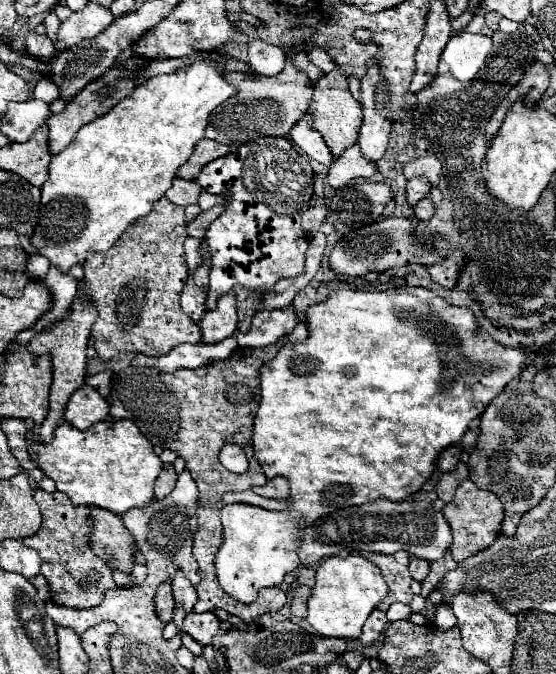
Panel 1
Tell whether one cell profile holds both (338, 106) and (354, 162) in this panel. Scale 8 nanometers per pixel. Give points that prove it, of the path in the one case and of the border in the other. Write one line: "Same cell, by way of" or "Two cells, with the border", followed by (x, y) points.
Two cells, with the border (334, 160), (338, 159), (345, 152), (345, 149), (348, 149), (349, 147), (351, 147), (351, 145), (354, 145), (356, 142), (358, 142)

